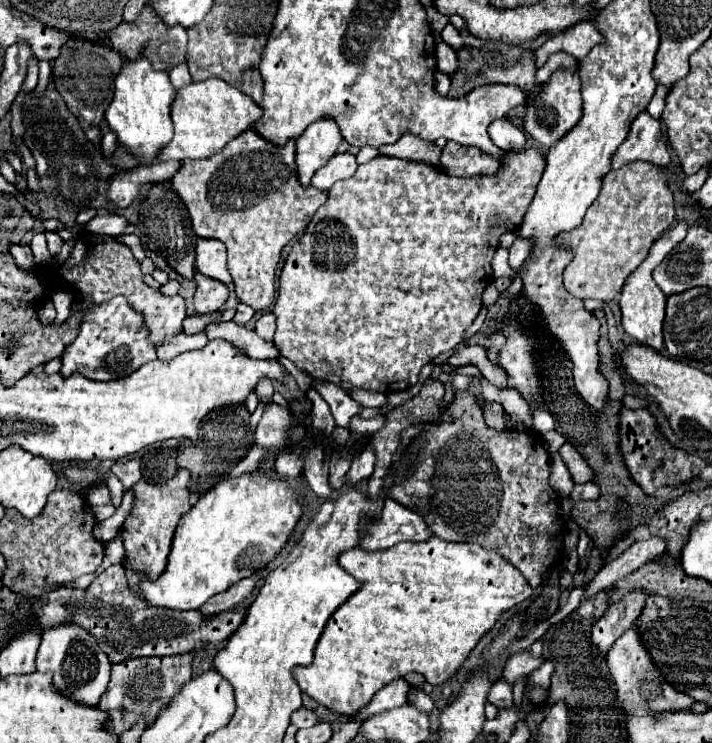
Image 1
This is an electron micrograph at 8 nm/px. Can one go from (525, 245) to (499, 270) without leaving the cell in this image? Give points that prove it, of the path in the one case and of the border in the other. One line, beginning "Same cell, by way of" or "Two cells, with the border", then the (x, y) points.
Two cells, with the border (507, 250), (510, 267), (512, 267), (512, 269), (520, 270)

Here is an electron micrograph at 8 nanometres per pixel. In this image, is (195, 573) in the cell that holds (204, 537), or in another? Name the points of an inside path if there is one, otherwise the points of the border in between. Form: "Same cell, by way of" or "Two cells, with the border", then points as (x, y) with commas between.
Same cell, by way of (194, 562)

